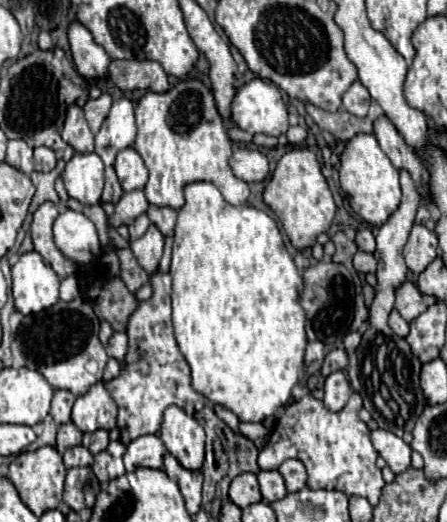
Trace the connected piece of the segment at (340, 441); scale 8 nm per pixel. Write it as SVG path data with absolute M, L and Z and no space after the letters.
M358 393L350 395L346 409L332 413L326 409L324 401L304 395L282 411L278 425L270 433L268 445L258 455L260 469L278 469L286 459L300 459L308 471L310 489L338 489L342 493L360 495L376 505L382 487L382 471L376 467L376 449L368 439L368 427L360 421L358 411L362 409L362 397Z

